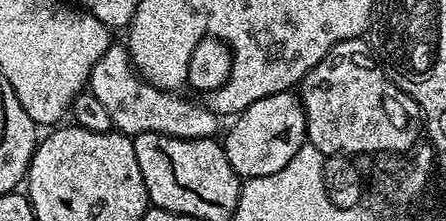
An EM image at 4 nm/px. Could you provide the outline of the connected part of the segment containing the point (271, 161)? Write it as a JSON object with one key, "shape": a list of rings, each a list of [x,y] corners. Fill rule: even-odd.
{"shape":[[[294,91],[256,99],[256,103],[237,114],[233,121],[234,126],[226,133],[224,148],[228,163],[232,163],[232,171],[236,171],[242,179],[276,175],[276,171],[288,167],[292,155],[307,144],[304,107],[301,96]]]}

